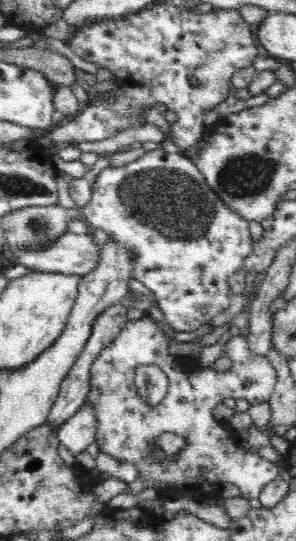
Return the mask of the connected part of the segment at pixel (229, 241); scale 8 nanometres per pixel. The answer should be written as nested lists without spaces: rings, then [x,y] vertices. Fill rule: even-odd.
[[[173,148],[147,151],[143,156],[138,157],[135,161],[127,163],[120,167],[108,166],[102,170],[95,183],[92,185],[92,199],[88,205],[80,209],[81,218],[87,221],[91,227],[95,229],[103,229],[109,237],[123,244],[135,260],[135,269],[133,269],[133,278],[141,281],[153,293],[159,309],[165,315],[165,323],[168,329],[173,329],[175,332],[196,332],[201,325],[209,323],[213,317],[220,317],[221,313],[229,307],[229,284],[227,278],[243,265],[244,259],[250,254],[253,245],[253,238],[249,233],[249,222],[237,214],[223,203],[223,201],[212,191],[212,188],[207,184],[207,180],[201,170],[195,165],[191,158],[183,156],[183,153]]]

